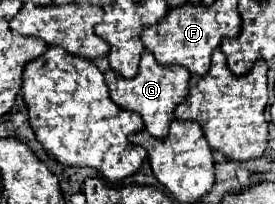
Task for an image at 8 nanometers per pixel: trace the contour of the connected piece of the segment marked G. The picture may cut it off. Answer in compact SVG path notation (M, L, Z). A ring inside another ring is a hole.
M144 50L140 60L140 72L132 80L126 80L112 70L106 72L106 84L110 88L112 102L128 112L140 114L146 130L158 140L164 140L168 136L170 124L174 120L174 106L178 106L178 102L184 102L188 98L188 80L190 80L188 70L184 70L182 66L170 66L170 68L160 66L148 50Z

